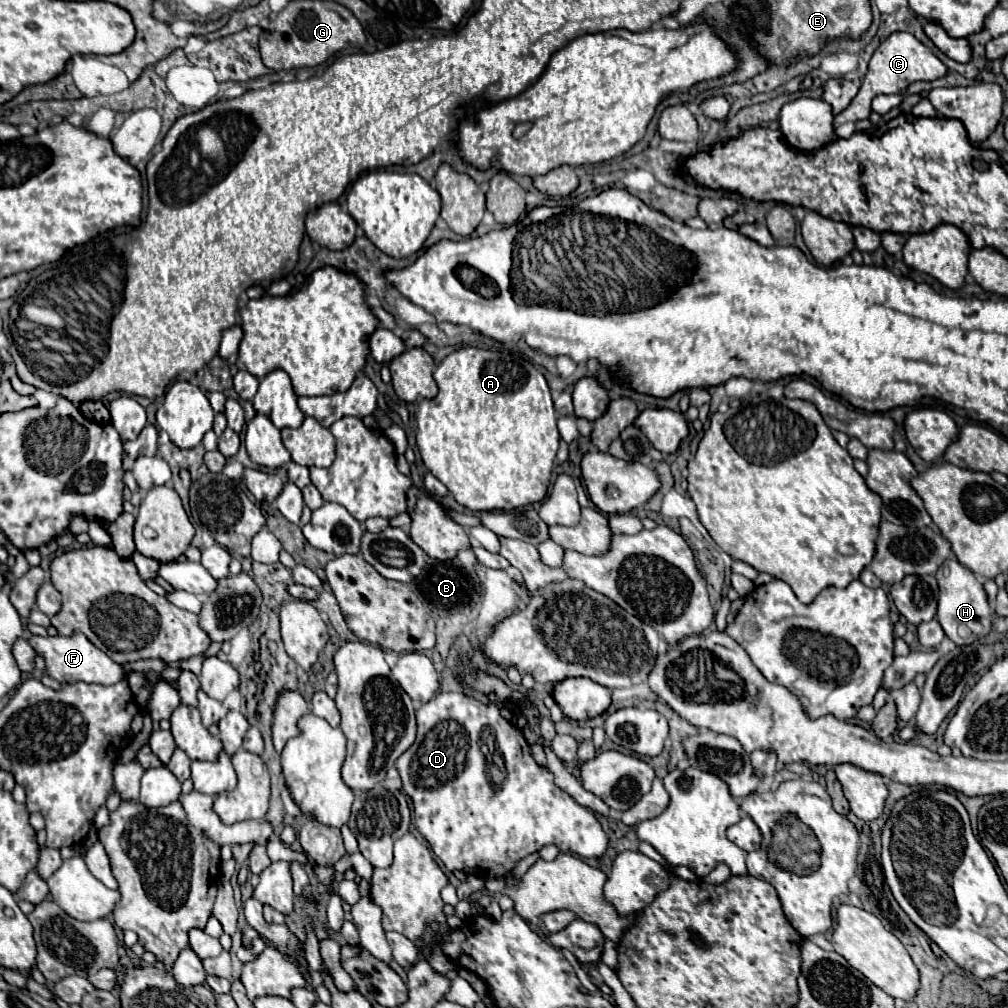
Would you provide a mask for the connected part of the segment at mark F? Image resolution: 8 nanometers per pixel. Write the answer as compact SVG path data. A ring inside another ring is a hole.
M75 631L69 637L65 637L65 635L55 635L55 637L31 635L29 645L45 659L45 675L49 675L51 679L65 683L65 685L71 685L77 681L115 685L117 681L121 681L123 677L127 677L131 673L129 669L113 663L113 659L109 659L103 651L99 651L81 631Z

